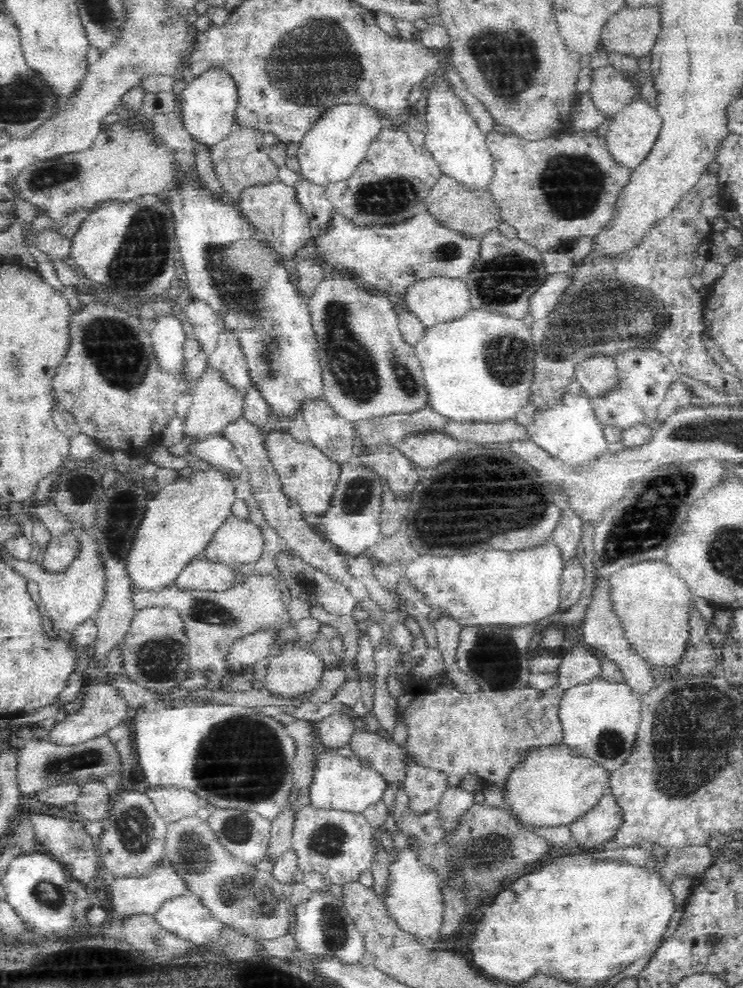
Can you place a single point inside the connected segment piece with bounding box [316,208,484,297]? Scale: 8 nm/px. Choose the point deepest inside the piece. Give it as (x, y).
(383, 257)

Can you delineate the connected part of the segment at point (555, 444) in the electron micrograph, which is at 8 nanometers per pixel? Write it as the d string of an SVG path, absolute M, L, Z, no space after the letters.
M564 389L561 397L551 405L536 408L534 420L527 425L527 430L532 436L532 441L564 464L584 464L596 462L596 458L604 452L613 452L609 449L608 440L605 438L604 426L598 414L592 407L591 397L584 392L570 392Z

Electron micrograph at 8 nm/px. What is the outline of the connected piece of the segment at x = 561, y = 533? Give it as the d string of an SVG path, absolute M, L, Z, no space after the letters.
M565 507L559 510L556 526L551 532L556 545L562 549L565 562L576 553L582 534L582 515L576 509Z

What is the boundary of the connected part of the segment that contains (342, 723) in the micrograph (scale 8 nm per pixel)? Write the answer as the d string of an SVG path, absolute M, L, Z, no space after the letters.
M332 714L316 724L316 732L321 740L321 749L331 752L349 744L355 731L352 717L346 714Z

